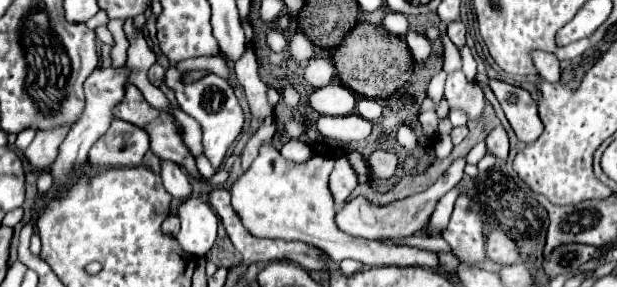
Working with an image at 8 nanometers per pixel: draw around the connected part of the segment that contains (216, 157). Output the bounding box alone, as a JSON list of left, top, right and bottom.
[165,67,245,169]

